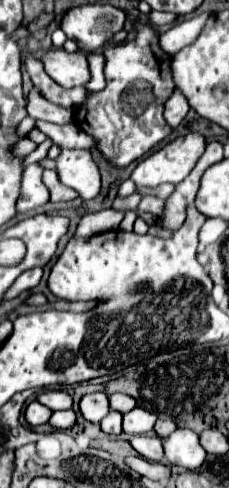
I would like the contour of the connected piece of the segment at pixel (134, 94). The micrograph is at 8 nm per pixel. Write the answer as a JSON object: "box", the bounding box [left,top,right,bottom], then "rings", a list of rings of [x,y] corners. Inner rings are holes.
{"box":[73,22,175,168],"rings":[[[135,22],[135,28],[135,40],[125,46],[105,48],[107,88],[91,94],[73,114],[75,124],[93,136],[101,156],[117,168],[125,168],[133,160],[139,160],[173,132],[163,116],[163,104],[175,88],[171,78],[171,56],[161,50],[157,34],[149,24]],[[141,84],[147,84],[147,88]]]}

